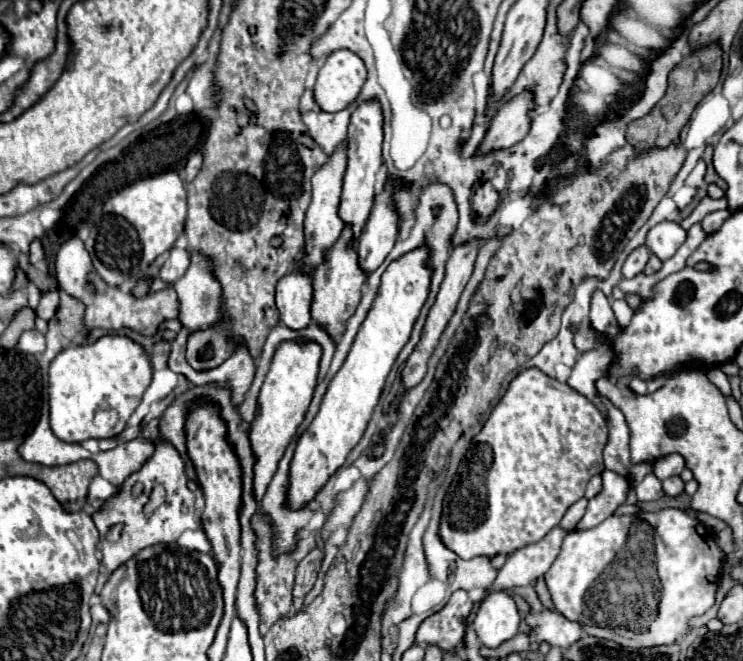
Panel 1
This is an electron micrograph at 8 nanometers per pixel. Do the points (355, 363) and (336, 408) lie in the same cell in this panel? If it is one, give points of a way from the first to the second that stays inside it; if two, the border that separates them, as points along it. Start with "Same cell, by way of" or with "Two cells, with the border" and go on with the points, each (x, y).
Same cell, by way of (360, 388)

